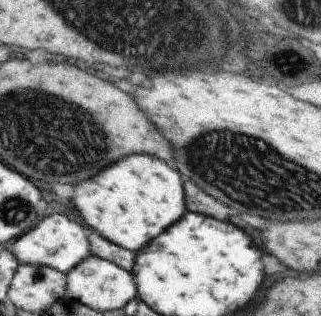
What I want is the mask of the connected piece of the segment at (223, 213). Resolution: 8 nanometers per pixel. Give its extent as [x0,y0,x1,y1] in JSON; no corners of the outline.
[182,179,229,221]

